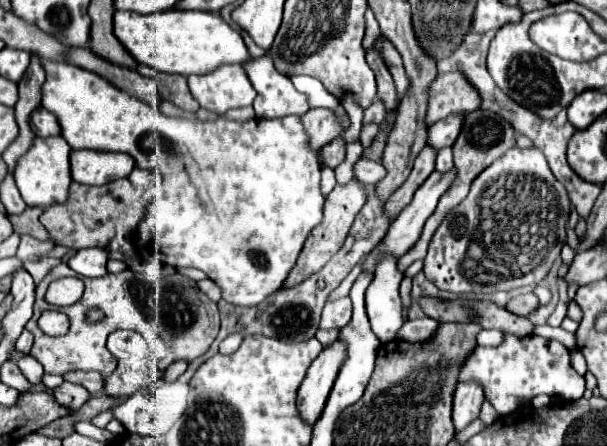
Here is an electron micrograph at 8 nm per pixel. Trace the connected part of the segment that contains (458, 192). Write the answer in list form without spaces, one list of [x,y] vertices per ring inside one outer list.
[[[477,109],[477,111],[473,111],[473,113],[469,113],[469,115],[465,117],[463,129],[461,129],[457,141],[455,141],[455,145],[453,145],[453,161],[455,161],[457,177],[455,177],[451,189],[439,199],[439,205],[437,205],[435,213],[427,219],[425,229],[423,229],[423,233],[421,233],[419,241],[407,251],[407,255],[403,255],[403,257],[397,261],[399,273],[405,273],[407,267],[409,267],[413,261],[425,259],[425,255],[427,255],[427,245],[429,245],[429,241],[431,241],[431,237],[433,237],[433,233],[435,233],[435,229],[437,229],[439,223],[443,221],[443,217],[445,217],[451,209],[455,209],[455,207],[467,197],[473,179],[475,179],[483,169],[487,169],[495,159],[499,159],[507,149],[513,149],[513,147],[517,147],[517,133],[515,133],[515,129],[511,129],[511,125],[507,125],[507,121],[503,121],[503,117],[499,117],[499,115],[495,115],[495,113],[487,113],[487,111],[483,111],[483,109]]]

